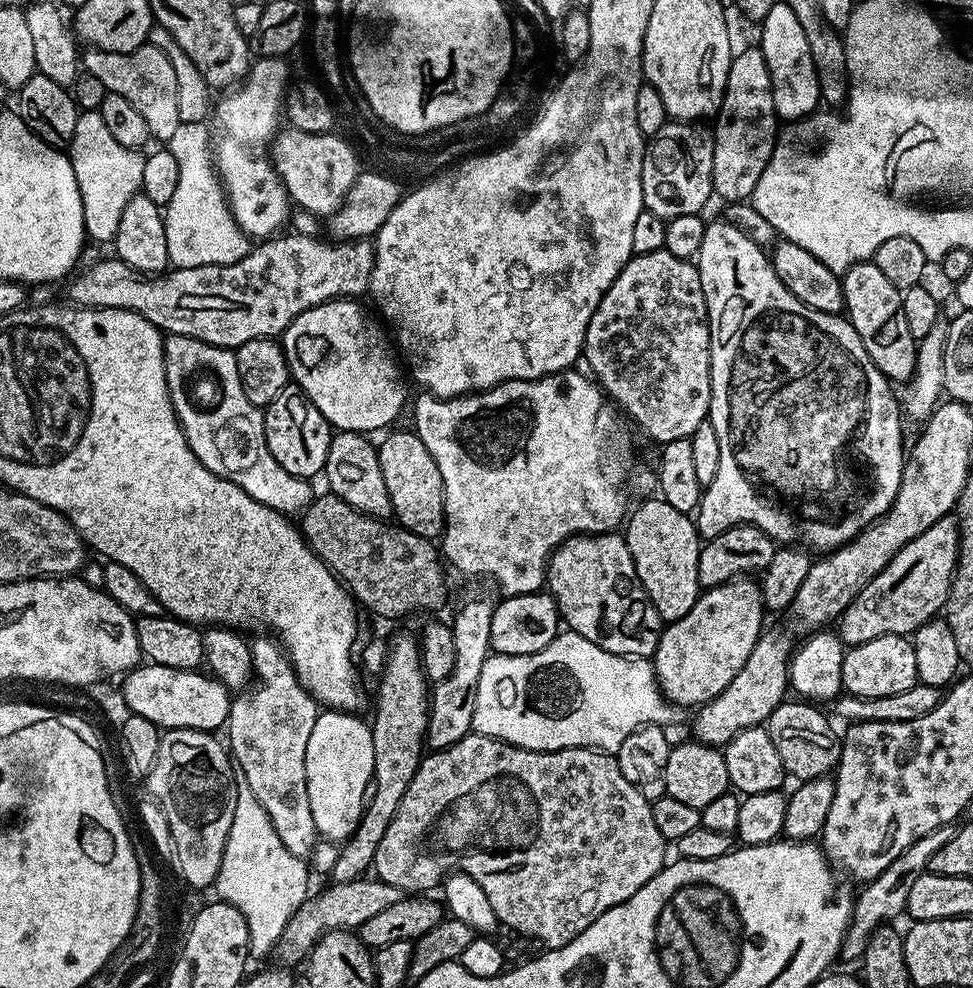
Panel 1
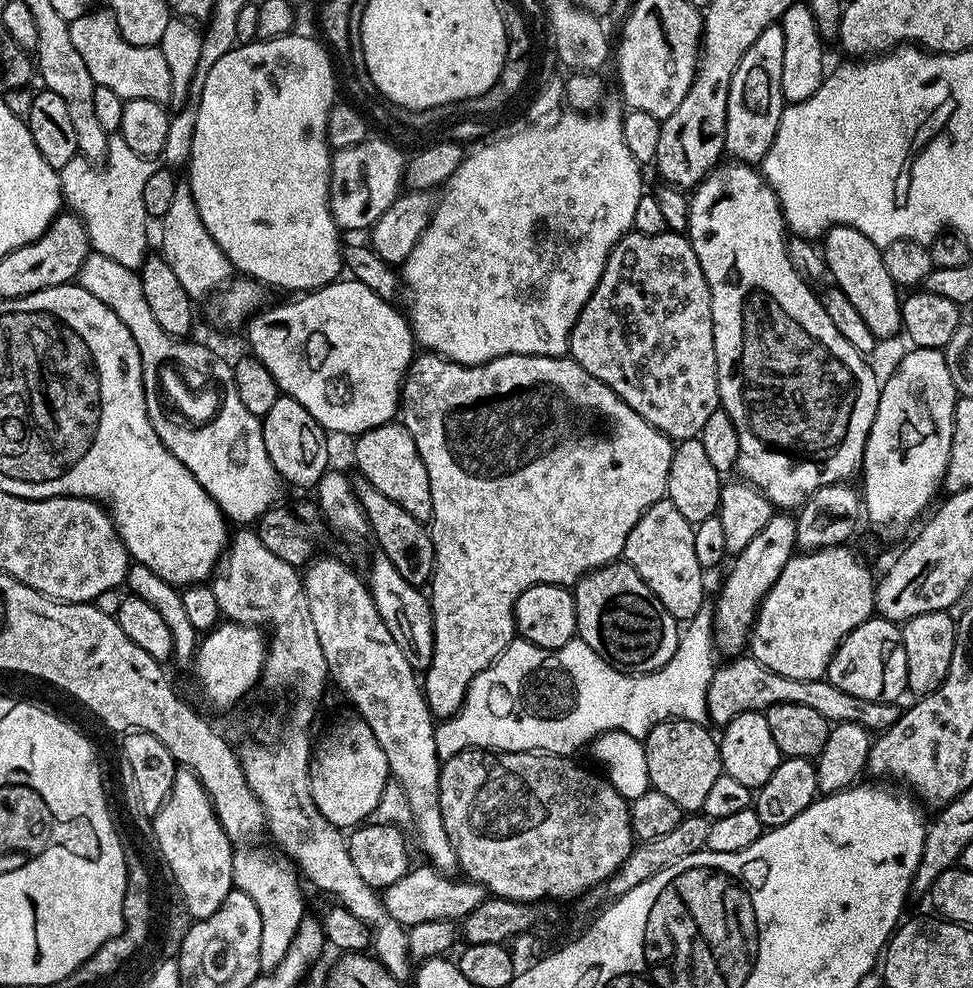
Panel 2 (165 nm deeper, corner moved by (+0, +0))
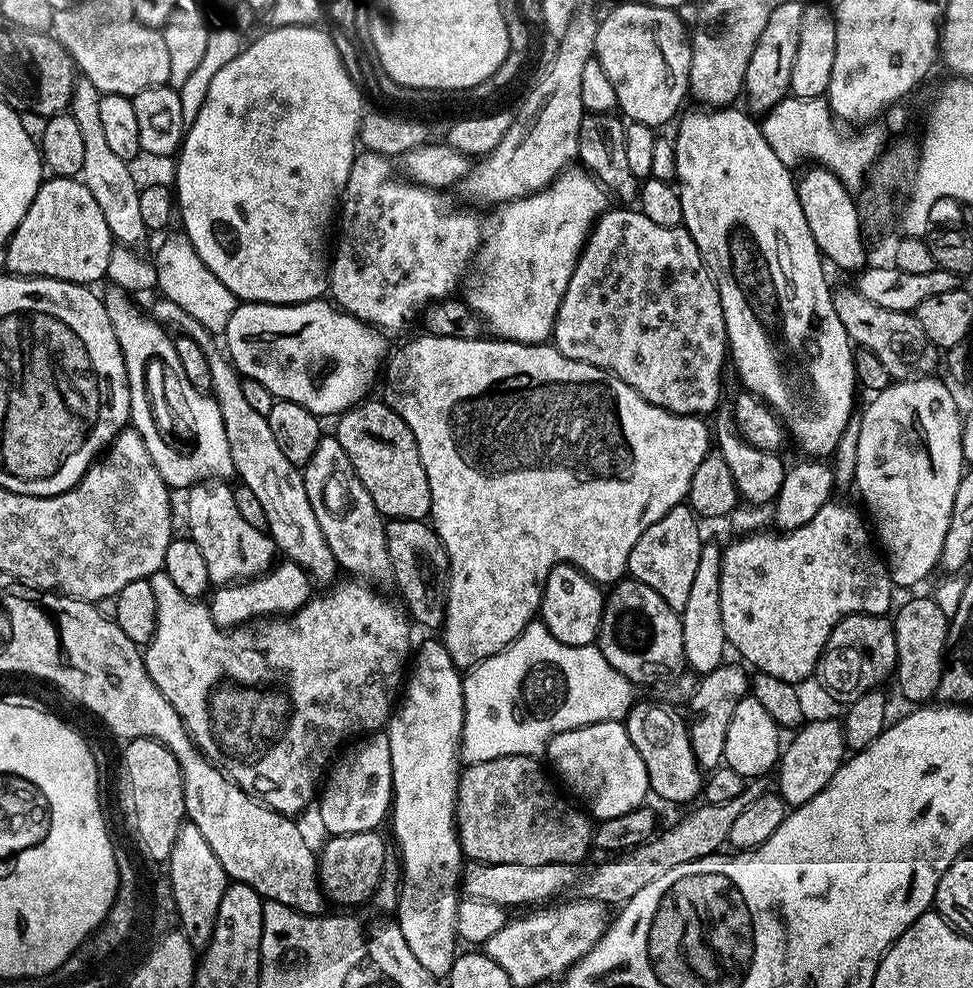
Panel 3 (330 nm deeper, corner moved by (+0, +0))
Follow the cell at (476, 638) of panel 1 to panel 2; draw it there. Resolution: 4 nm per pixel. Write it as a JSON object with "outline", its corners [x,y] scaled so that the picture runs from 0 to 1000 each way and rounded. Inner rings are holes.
{"outline":[[[447,358],[432,359],[429,359],[427,363],[424,363],[423,369],[419,372],[419,378],[415,380],[415,387],[411,391],[411,411],[409,417],[413,422],[415,433],[425,443],[425,451],[430,451],[430,460],[438,472],[438,480],[442,484],[442,504],[444,505],[442,537],[444,540],[444,552],[448,558],[448,576],[444,579],[442,588],[442,596],[444,595],[444,599],[442,598],[442,610],[444,613],[444,624],[446,626],[446,666],[442,670],[440,677],[435,681],[434,695],[436,697],[436,705],[440,712],[440,717],[444,721],[445,726],[464,727],[468,725],[476,715],[481,696],[487,690],[487,686],[491,682],[495,682],[495,678],[503,676],[503,674],[520,659],[524,654],[524,650],[531,647],[530,610],[535,601],[541,597],[545,597],[545,593],[549,593],[550,591],[578,591],[581,593],[590,593],[603,579],[609,579],[613,575],[619,574],[620,571],[628,571],[636,568],[638,564],[640,564],[643,545],[647,540],[647,536],[652,536],[656,524],[660,524],[660,520],[668,511],[683,505],[687,497],[689,468],[691,467],[691,454],[693,449],[687,442],[680,440],[676,434],[672,431],[668,431],[668,427],[664,427],[664,423],[660,423],[651,413],[643,411],[643,407],[638,401],[631,399],[631,395],[627,395],[627,391],[623,391],[619,387],[615,387],[615,383],[602,379],[602,374],[598,374],[598,370],[587,362],[577,362],[573,360],[513,360],[507,364],[501,364],[497,368],[472,368],[466,364],[458,363],[456,360],[449,360]]]}

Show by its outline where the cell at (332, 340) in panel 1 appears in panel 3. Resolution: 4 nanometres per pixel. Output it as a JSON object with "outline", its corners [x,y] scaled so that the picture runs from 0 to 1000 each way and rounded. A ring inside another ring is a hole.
{"outline":[[[336,303],[320,304],[313,308],[261,308],[258,306],[244,307],[240,318],[236,318],[236,326],[232,330],[232,334],[228,337],[230,344],[229,351],[232,353],[232,359],[238,368],[243,371],[243,376],[248,382],[261,387],[269,387],[269,391],[273,391],[273,395],[277,395],[277,399],[285,405],[297,405],[306,411],[310,411],[314,415],[319,415],[327,423],[333,421],[348,422],[350,417],[356,417],[363,413],[366,409],[371,408],[379,400],[378,397],[382,393],[382,388],[387,388],[388,382],[393,377],[393,369],[396,367],[397,361],[400,359],[399,352],[400,341],[392,336],[390,332],[382,331],[381,328],[374,328],[368,322],[361,320],[359,316],[350,316],[344,308]]]}

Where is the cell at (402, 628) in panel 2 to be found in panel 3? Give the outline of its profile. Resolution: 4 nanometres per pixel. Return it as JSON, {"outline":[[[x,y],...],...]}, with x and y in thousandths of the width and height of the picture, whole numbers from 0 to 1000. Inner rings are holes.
{"outline":[[[330,440],[323,460],[310,477],[314,504],[319,504],[323,524],[327,524],[327,532],[331,532],[331,545],[335,545],[335,553],[339,553],[346,572],[353,578],[355,575],[359,584],[374,589],[398,588],[403,582],[403,574],[397,557],[396,523],[384,512],[384,504],[376,500],[376,492],[372,492],[364,472],[360,472],[360,464],[356,464],[356,455],[351,455],[344,440]]]}

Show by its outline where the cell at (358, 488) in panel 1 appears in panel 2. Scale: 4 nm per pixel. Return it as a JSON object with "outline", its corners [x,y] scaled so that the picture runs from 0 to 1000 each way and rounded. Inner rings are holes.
{"outline":[[[367,485],[364,493],[374,522],[378,525],[381,546],[383,548],[386,546],[385,554],[395,559],[397,565],[401,565],[405,577],[409,577],[409,581],[413,581],[417,589],[421,589],[430,596],[435,596],[443,588],[444,579],[448,576],[448,558],[444,552],[443,537],[433,526],[417,520],[417,516],[413,516],[409,508],[401,508],[397,500],[384,496],[384,492],[380,492],[378,486]]]}

